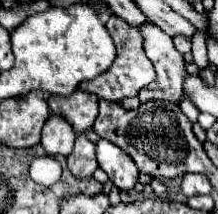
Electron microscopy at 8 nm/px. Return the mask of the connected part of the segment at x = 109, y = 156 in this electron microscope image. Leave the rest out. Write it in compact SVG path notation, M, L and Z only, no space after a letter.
M98 141L96 155L98 155L98 165L108 173L108 177L114 181L118 189L128 191L138 183L138 167L114 143Z

